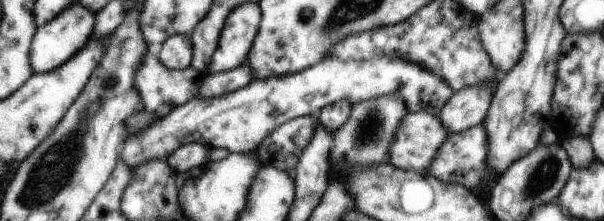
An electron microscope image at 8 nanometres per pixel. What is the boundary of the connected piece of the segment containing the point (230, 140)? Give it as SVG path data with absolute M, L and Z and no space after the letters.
M326 56L319 63L293 75L252 80L246 88L232 94L212 97L210 100L192 100L154 124L150 123L141 131L130 134L120 156L127 167L135 169L152 159L166 160L176 148L190 142L216 148L220 146L231 153L252 154L275 128L289 120L308 115L318 118L325 106L341 100L347 100L353 107L392 93L399 94L408 112L426 111L437 116L452 98L453 90L429 70L400 57L343 61L338 57Z

